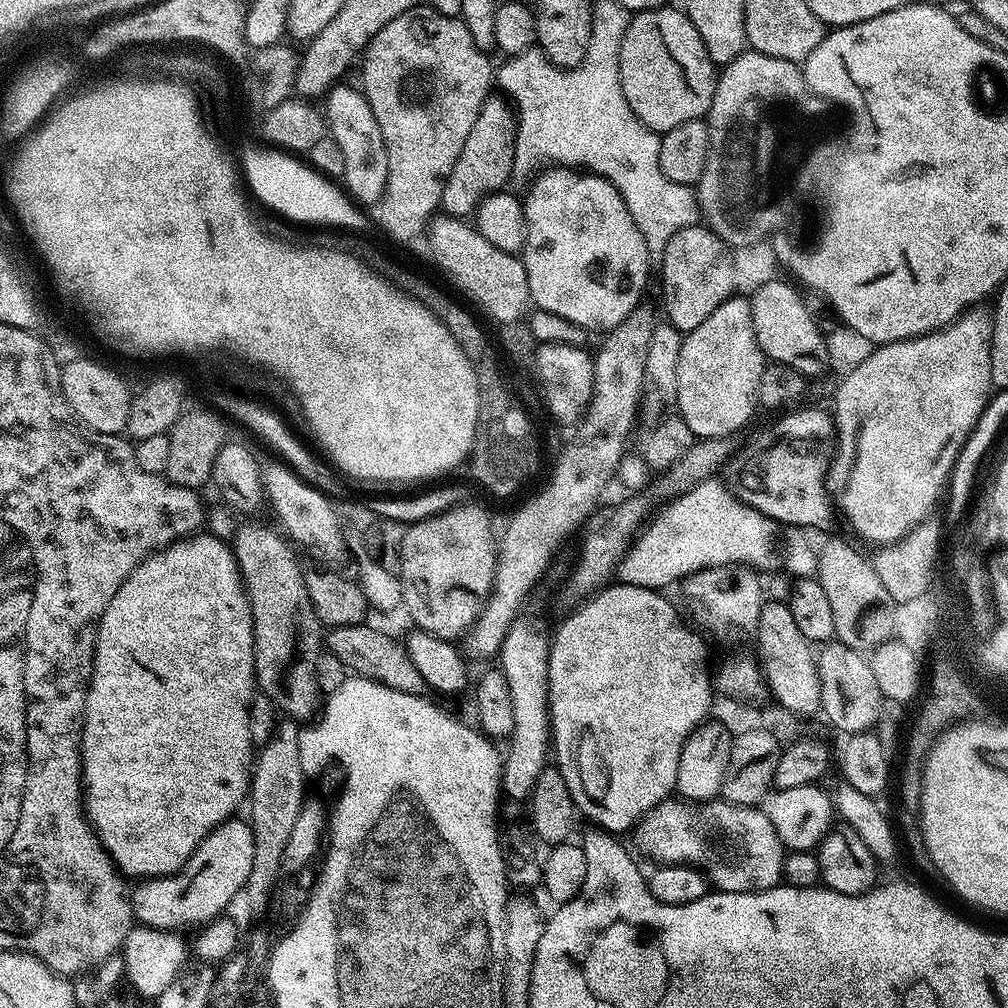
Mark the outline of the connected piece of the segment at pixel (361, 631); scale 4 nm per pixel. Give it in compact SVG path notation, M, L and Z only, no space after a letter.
M371 623L350 624L348 626L329 627L326 632L326 650L342 662L349 673L378 680L391 688L417 694L425 691L426 685L418 666L410 662L407 647L402 646L392 636L387 636L380 628L371 628Z

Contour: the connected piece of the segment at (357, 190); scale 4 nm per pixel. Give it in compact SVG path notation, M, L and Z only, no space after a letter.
M337 83L323 101L326 132L334 142L338 142L338 150L342 150L342 159L346 162L342 184L348 196L360 206L376 206L384 197L388 181L386 142L382 138L382 130L378 130L378 118L374 118L374 110L370 110L370 102L363 91L344 83Z

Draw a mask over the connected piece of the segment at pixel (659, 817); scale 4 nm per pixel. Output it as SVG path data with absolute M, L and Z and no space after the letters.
M669 798L644 815L638 825L639 832L641 842L653 848L663 863L691 864L693 868L704 872L707 879L721 892L761 892L777 887L784 874L786 849L768 815L756 806L747 808L741 804L730 804L723 798L697 804L680 798Z

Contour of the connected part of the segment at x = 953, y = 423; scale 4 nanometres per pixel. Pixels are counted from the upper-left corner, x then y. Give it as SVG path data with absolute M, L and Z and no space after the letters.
M977 306L967 312L964 315L960 316L959 319L955 320L953 324L947 324L945 328L940 329L938 332L932 332L929 336L919 336L913 340L903 340L902 342L894 342L893 344L882 344L876 346L873 350L873 353L870 354L868 358L853 373L843 377L839 381L836 388L836 412L834 411L834 451L831 453L829 462L828 462L828 478L827 486L830 493L831 499L834 501L835 507L838 509L839 515L840 512L842 515L848 519L848 524L861 536L864 540L869 540L870 543L876 544L875 546L887 546L890 544L896 543L896 541L901 540L903 536L908 535L913 528L918 524L925 523L929 519L928 516L932 512L932 507L936 504L936 499L941 499L942 493L945 491L946 485L949 483L949 476L952 472L952 467L955 466L956 456L960 452L960 448L966 442L968 436L972 432L972 428L978 422L980 416L984 412L984 408L987 407L990 397L994 392L994 385L992 383L992 316L989 313L984 313L985 309L983 307Z

